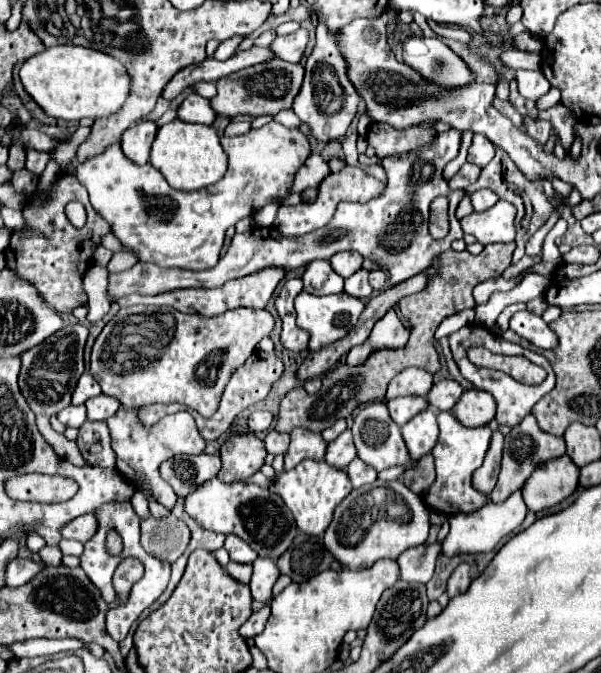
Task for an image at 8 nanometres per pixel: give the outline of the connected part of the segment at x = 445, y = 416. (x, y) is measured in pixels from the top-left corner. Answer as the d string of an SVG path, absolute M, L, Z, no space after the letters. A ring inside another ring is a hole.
M441 412L437 416L437 422L439 422L441 434L439 434L439 442L431 450L431 454L435 458L437 478L435 478L435 484L423 494L423 500L431 510L441 512L441 514L473 512L487 502L487 498L483 494L477 494L473 490L471 476L483 464L483 458L485 458L485 452L489 450L493 432L489 430L489 426L467 428L461 422L457 422L457 418L449 412Z

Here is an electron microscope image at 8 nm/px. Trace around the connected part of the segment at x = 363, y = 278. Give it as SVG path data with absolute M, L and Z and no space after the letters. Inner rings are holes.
M365 268L357 270L349 280L345 280L345 292L355 296L355 298L361 298L361 300L371 296L373 288L371 288L367 276L369 276L369 270L365 270Z

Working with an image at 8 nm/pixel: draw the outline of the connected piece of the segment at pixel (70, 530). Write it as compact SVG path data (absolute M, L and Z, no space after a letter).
M83 514L81 518L75 518L73 522L69 522L69 526L65 526L65 530L61 530L63 538L69 540L79 540L79 542L87 542L89 538L95 536L99 528L97 518L93 518L93 514Z

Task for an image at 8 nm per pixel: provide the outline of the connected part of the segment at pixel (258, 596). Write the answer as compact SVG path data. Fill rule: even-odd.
M257 558L253 562L253 576L249 582L253 600L269 602L271 600L271 588L273 588L277 578L279 578L277 564L271 558Z

